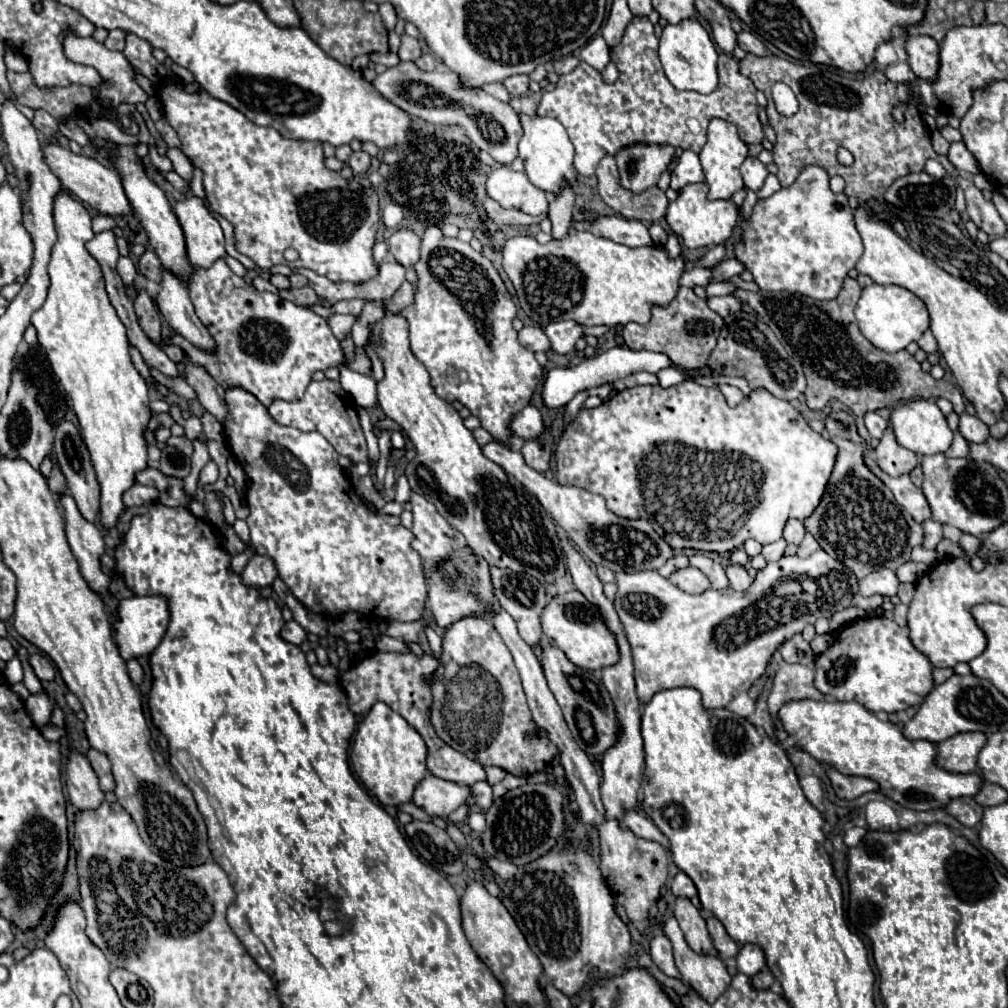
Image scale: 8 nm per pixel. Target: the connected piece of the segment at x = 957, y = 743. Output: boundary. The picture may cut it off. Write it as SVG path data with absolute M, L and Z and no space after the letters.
M961 732L937 744L937 764L951 772L975 772L977 754L987 744L983 732Z

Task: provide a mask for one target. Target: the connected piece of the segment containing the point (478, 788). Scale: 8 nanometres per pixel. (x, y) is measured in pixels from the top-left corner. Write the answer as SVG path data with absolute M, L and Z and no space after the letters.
M477 782L477 784L473 784L471 794L473 794L477 806L483 808L483 810L487 810L487 808L491 806L491 802L493 802L493 798L491 798L493 790L491 790L491 786L489 786L487 782Z

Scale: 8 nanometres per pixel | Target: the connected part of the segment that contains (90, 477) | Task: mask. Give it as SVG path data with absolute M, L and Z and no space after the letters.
M63 422L55 428L55 456L57 456L57 462L59 462L63 476L67 480L67 490L75 498L81 516L89 522L95 522L99 516L99 482L97 482L95 468L93 468L91 458L89 458L89 450L87 450L87 446L85 446L85 442L83 442L83 438L73 422Z

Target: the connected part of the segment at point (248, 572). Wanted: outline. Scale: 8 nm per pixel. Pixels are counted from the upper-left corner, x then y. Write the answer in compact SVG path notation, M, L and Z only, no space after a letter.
M255 554L243 570L243 582L249 586L255 586L255 588L269 586L269 584L273 584L275 578L277 578L277 568L275 568L273 560L269 560L269 556Z

